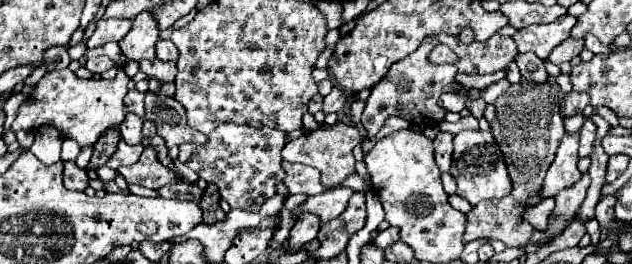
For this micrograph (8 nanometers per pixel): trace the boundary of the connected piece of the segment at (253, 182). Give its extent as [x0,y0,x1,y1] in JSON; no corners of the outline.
[179,125,289,213]

